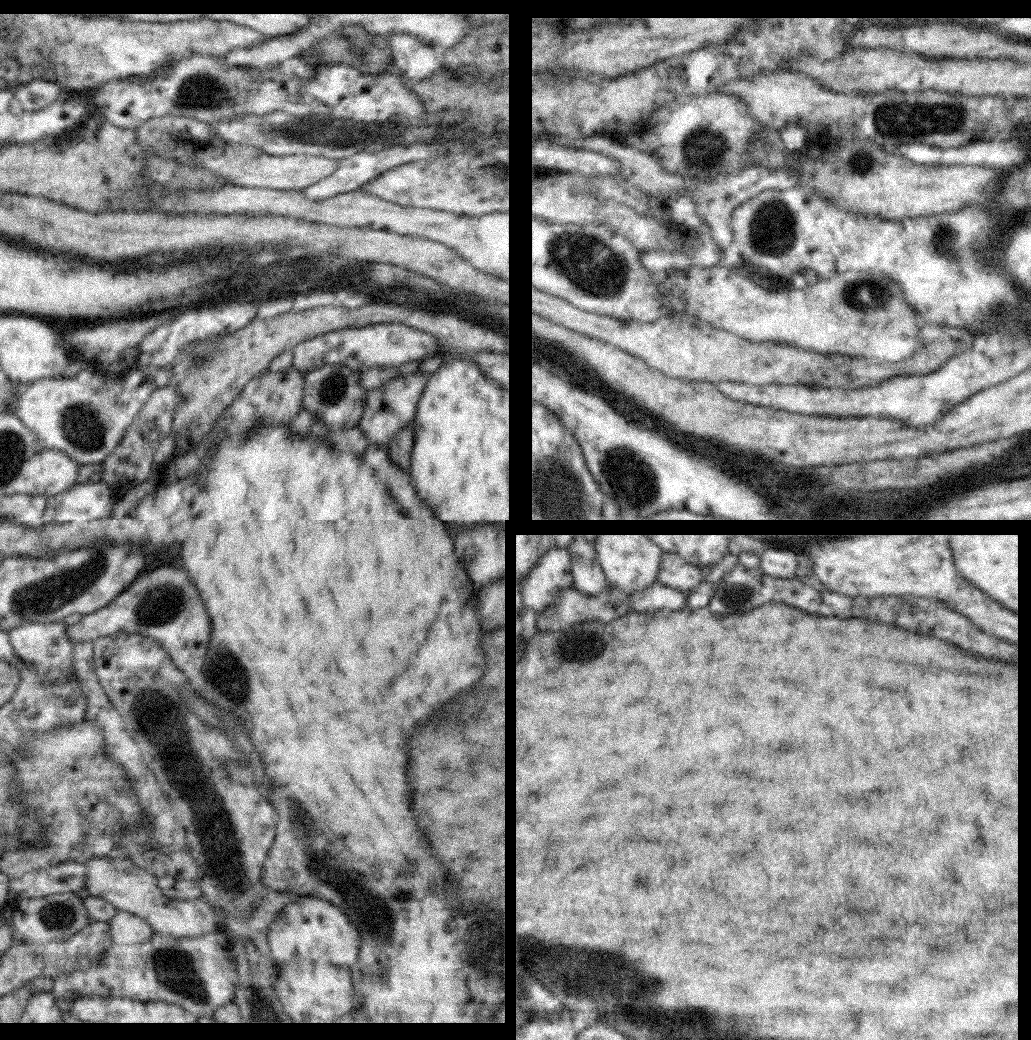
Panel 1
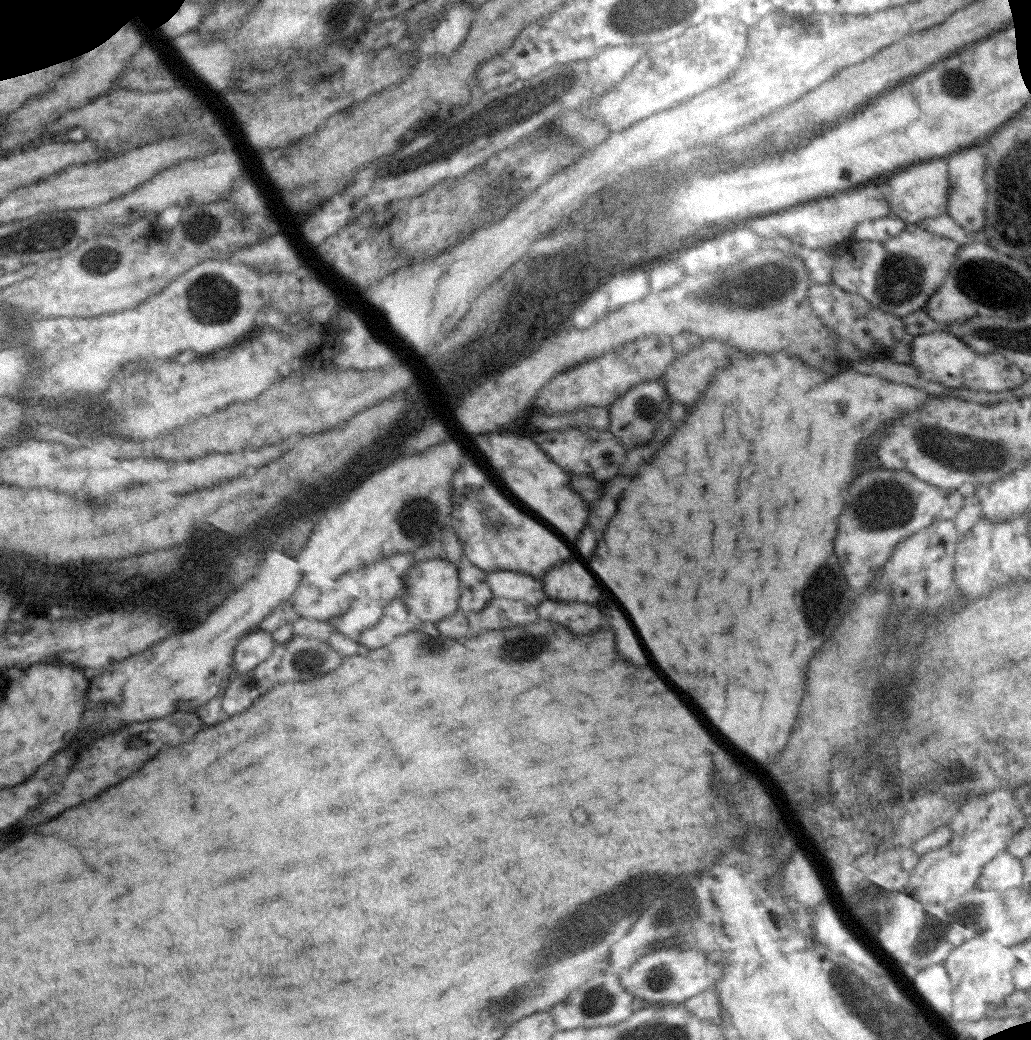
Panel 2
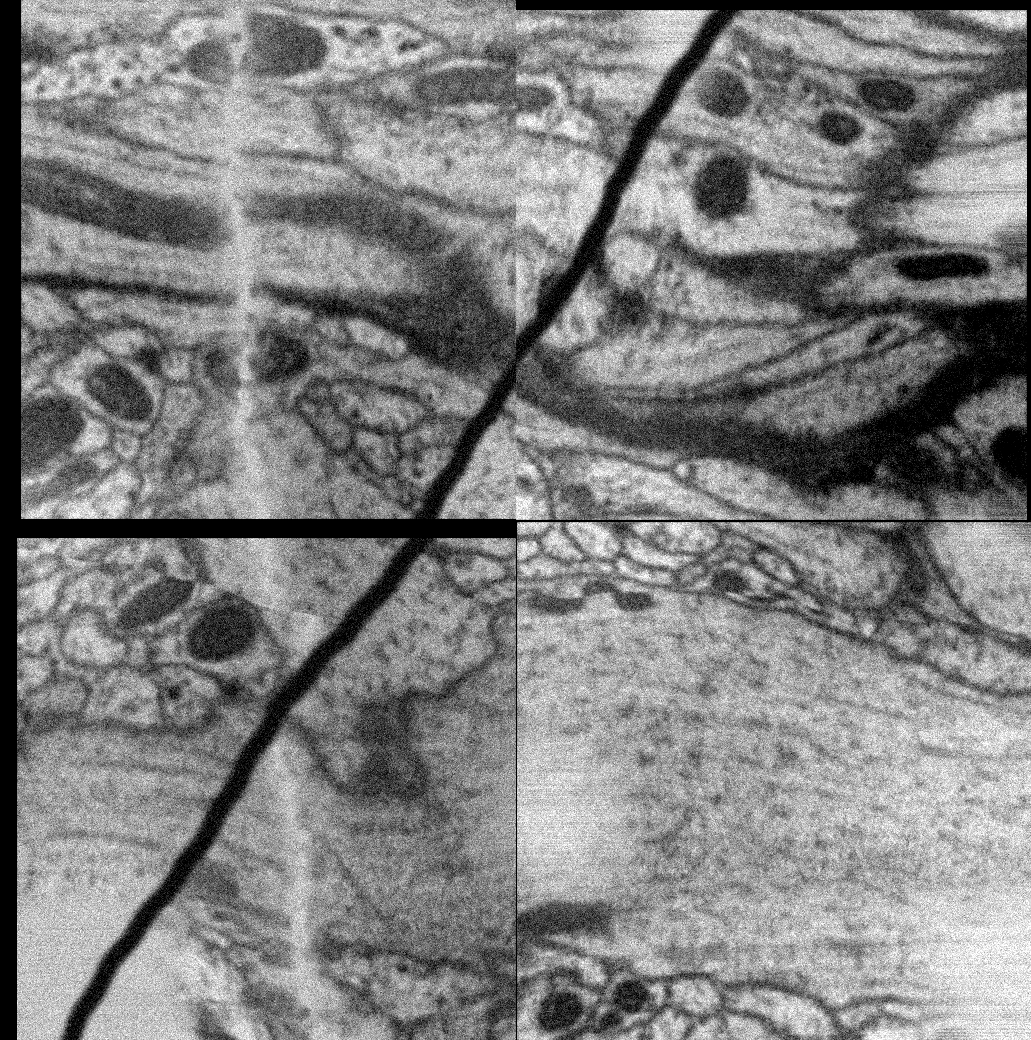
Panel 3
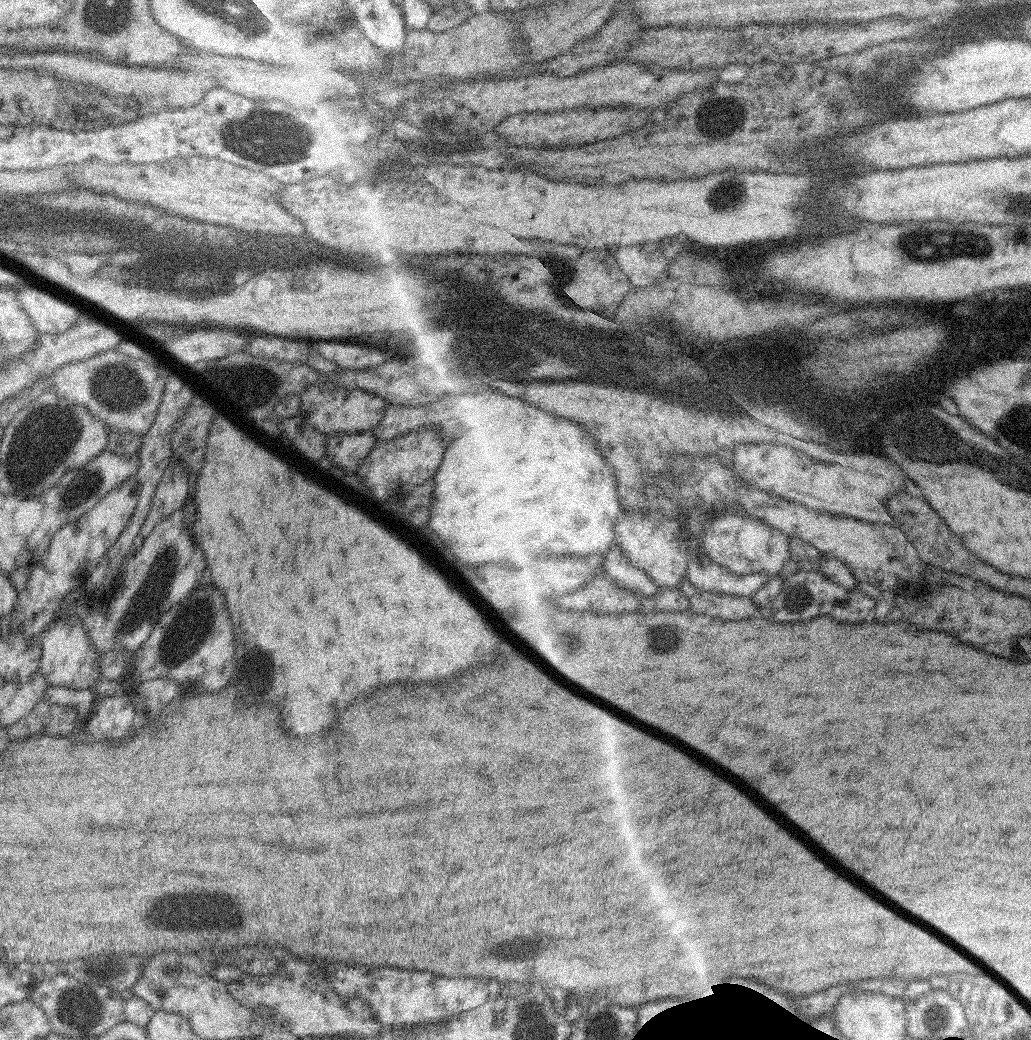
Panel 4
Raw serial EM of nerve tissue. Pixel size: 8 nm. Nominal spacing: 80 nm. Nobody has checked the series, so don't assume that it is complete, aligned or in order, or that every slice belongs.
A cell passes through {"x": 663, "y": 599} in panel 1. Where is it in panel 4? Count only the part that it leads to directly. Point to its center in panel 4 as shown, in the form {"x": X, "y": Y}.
{"x": 727, "y": 608}

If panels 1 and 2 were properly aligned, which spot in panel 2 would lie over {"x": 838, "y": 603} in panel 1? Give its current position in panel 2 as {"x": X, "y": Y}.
{"x": 210, "y": 713}

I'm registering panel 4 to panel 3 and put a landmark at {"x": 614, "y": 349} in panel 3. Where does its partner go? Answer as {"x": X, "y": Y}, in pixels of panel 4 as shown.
{"x": 634, "y": 313}

